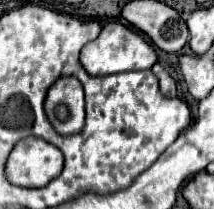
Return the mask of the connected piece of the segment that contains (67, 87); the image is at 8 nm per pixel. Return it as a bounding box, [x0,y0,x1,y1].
[44,77,84,133]

